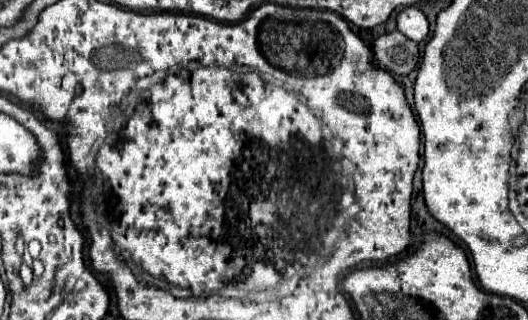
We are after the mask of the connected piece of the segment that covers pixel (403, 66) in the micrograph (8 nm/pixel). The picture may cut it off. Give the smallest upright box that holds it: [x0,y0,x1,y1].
[373,30,419,74]

